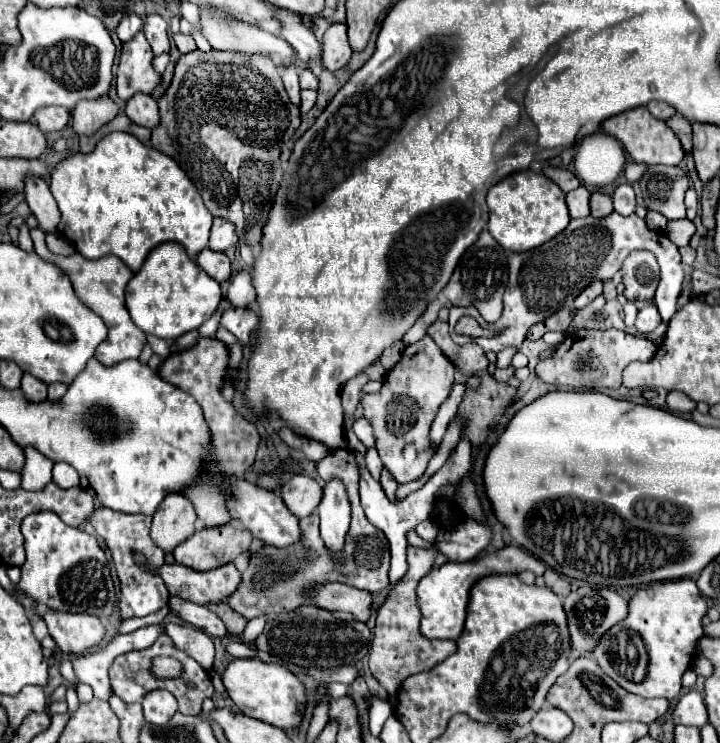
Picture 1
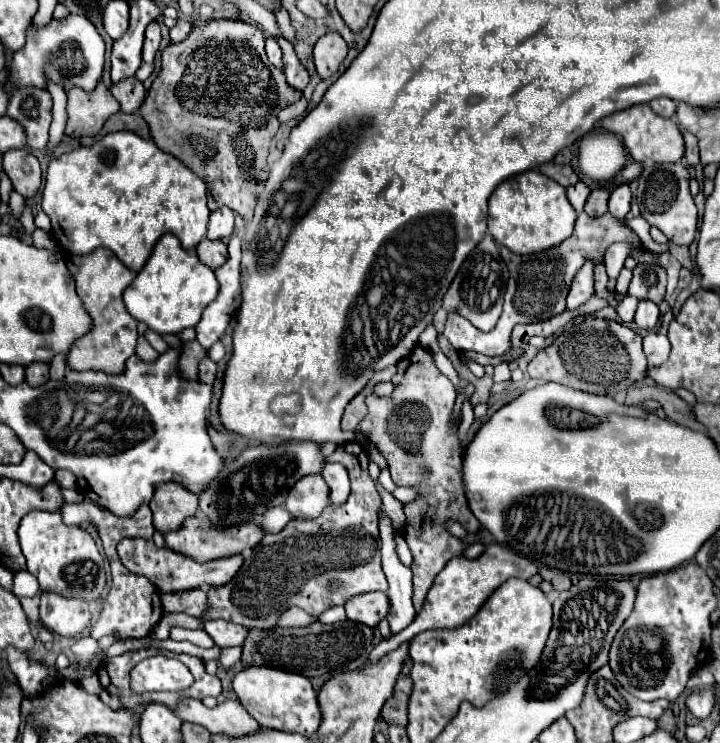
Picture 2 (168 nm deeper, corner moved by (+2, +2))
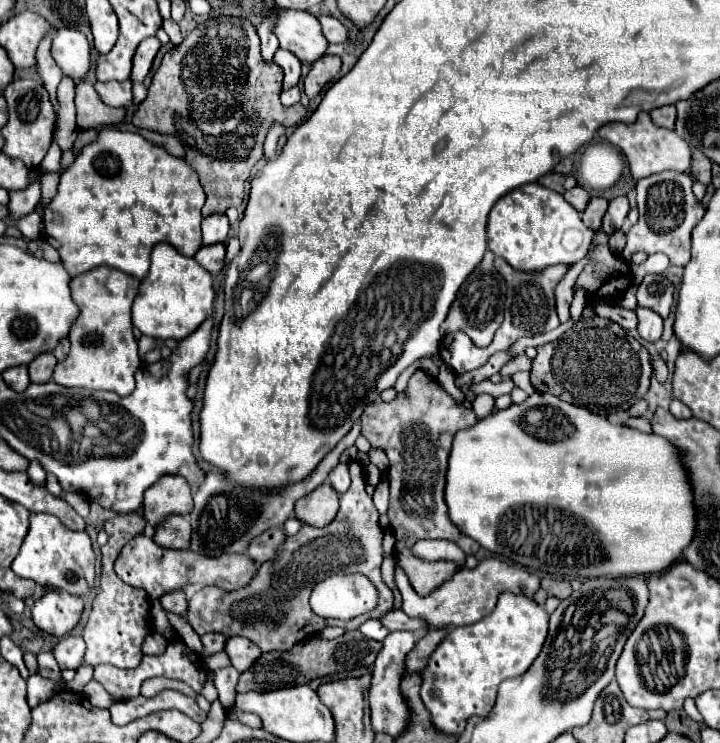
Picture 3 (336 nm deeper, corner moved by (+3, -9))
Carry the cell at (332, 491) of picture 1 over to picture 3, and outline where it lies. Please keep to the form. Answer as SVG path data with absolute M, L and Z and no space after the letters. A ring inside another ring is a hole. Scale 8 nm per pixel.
M338 463L330 475L328 475L330 485L342 495L350 487L350 473L348 473L348 463Z

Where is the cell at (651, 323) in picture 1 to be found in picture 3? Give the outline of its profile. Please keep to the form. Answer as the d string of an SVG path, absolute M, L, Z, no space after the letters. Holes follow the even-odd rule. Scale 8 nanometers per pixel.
M638 307L638 333L646 341L658 341L662 337L662 317L658 317L654 311Z

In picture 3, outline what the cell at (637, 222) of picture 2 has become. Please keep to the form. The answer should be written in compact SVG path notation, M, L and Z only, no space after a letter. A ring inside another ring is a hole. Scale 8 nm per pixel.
M540 183L522 185L498 199L487 222L488 249L494 255L504 257L508 265L518 271L540 271L558 263L574 265L584 259L595 235L595 231L584 227L580 213L574 211L560 193L546 189Z

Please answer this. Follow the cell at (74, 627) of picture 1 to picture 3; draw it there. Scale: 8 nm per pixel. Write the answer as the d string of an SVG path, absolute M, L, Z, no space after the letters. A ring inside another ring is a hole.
M42 589L34 601L32 617L40 631L62 637L78 625L82 609L84 603L78 595L66 595L66 591Z

